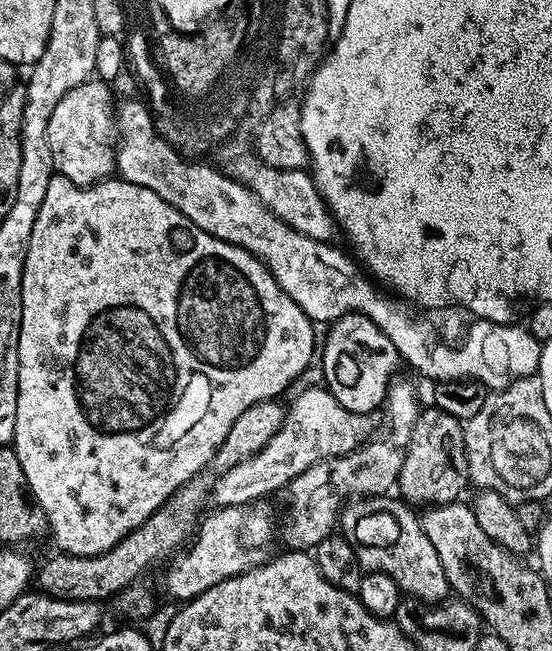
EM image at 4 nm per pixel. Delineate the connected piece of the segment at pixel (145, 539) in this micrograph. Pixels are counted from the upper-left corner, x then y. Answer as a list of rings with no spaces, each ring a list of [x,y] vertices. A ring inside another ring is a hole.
[[[197,474],[180,487],[173,496],[162,505],[142,526],[138,526],[126,538],[118,541],[110,550],[97,556],[65,556],[55,554],[44,565],[39,565],[34,576],[34,584],[45,596],[53,596],[59,600],[94,600],[104,602],[107,596],[115,597],[135,585],[140,575],[151,564],[159,562],[163,556],[171,557],[176,547],[189,539],[190,533],[197,527],[201,519],[200,512],[205,500],[207,502],[213,477],[208,474]]]

